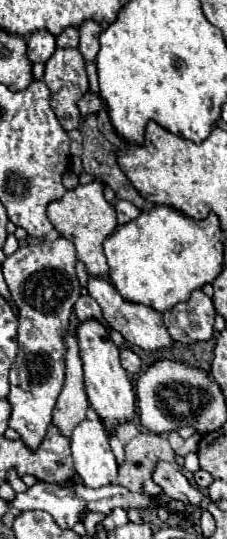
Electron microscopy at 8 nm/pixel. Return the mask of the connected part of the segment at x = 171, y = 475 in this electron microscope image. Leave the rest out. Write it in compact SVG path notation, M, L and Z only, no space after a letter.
M163 460L157 462L157 466L153 470L153 482L157 486L161 486L161 490L167 496L171 496L175 500L181 500L189 506L199 506L201 500L203 500L201 492L197 488L193 488L187 482L187 478L179 472L179 468L171 462L163 462Z

